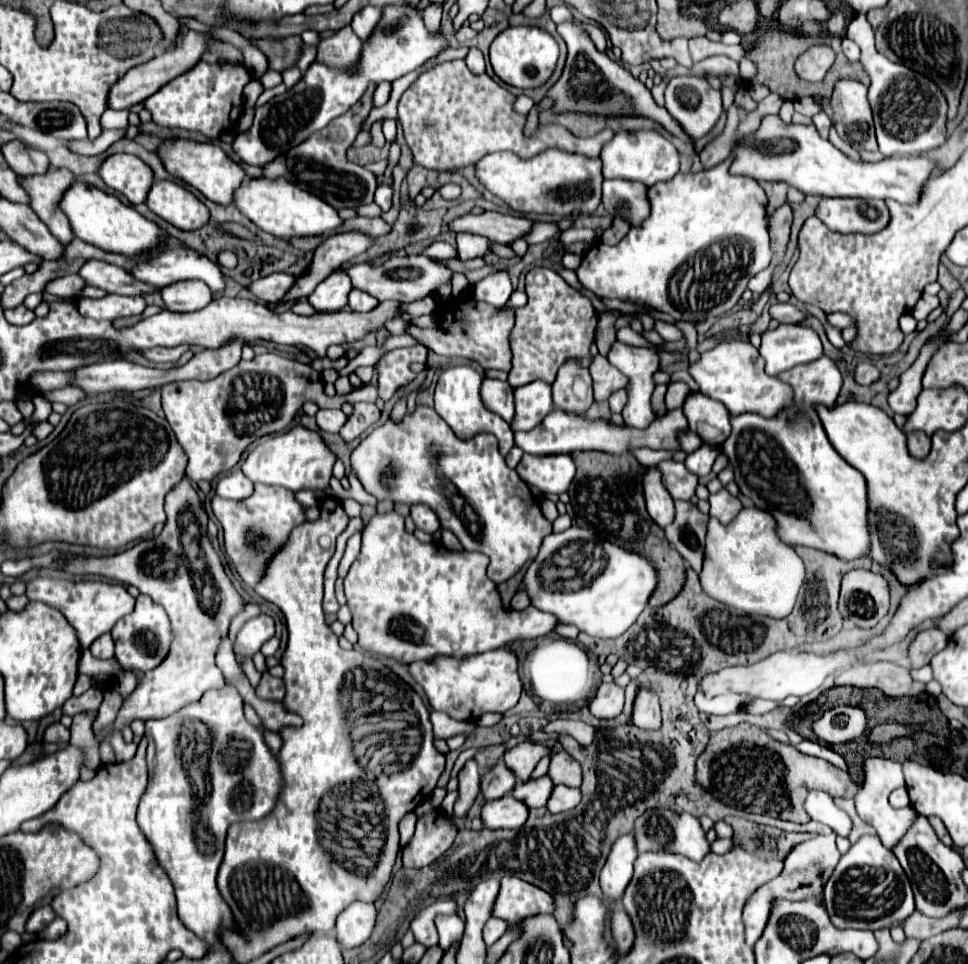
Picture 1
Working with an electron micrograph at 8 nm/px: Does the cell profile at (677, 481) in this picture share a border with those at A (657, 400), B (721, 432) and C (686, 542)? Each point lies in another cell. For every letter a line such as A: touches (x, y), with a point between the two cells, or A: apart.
A: apart
B: apart
C: touches (681, 500)

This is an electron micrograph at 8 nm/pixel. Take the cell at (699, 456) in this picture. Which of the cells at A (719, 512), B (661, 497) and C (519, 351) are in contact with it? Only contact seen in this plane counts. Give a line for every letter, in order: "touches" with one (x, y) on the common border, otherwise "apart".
A: apart
B: apart
C: apart

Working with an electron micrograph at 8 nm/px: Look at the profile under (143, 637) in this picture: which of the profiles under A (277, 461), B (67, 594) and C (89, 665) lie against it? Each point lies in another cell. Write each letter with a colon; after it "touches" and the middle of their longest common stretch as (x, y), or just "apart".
A: apart
B: touches (125, 615)
C: touches (118, 663)

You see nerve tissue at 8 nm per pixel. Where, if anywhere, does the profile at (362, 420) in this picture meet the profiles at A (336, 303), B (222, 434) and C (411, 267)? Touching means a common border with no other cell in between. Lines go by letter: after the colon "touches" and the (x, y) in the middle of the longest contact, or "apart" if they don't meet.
A: apart
B: touches (364, 402)
C: apart

